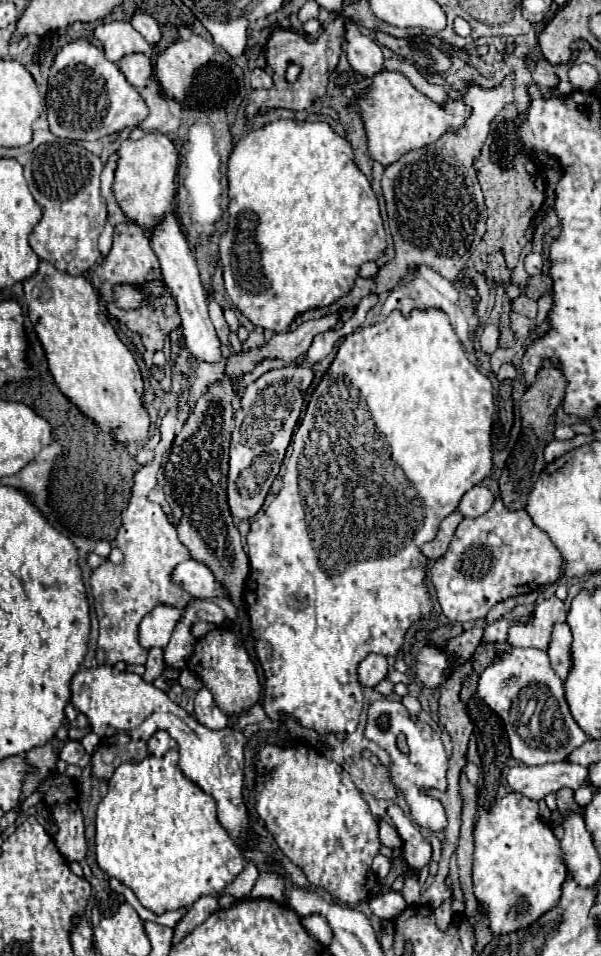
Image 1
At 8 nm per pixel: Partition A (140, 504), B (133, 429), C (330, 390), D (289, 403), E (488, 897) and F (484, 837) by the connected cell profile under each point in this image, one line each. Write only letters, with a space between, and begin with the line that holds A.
A
B
C
D
E F

